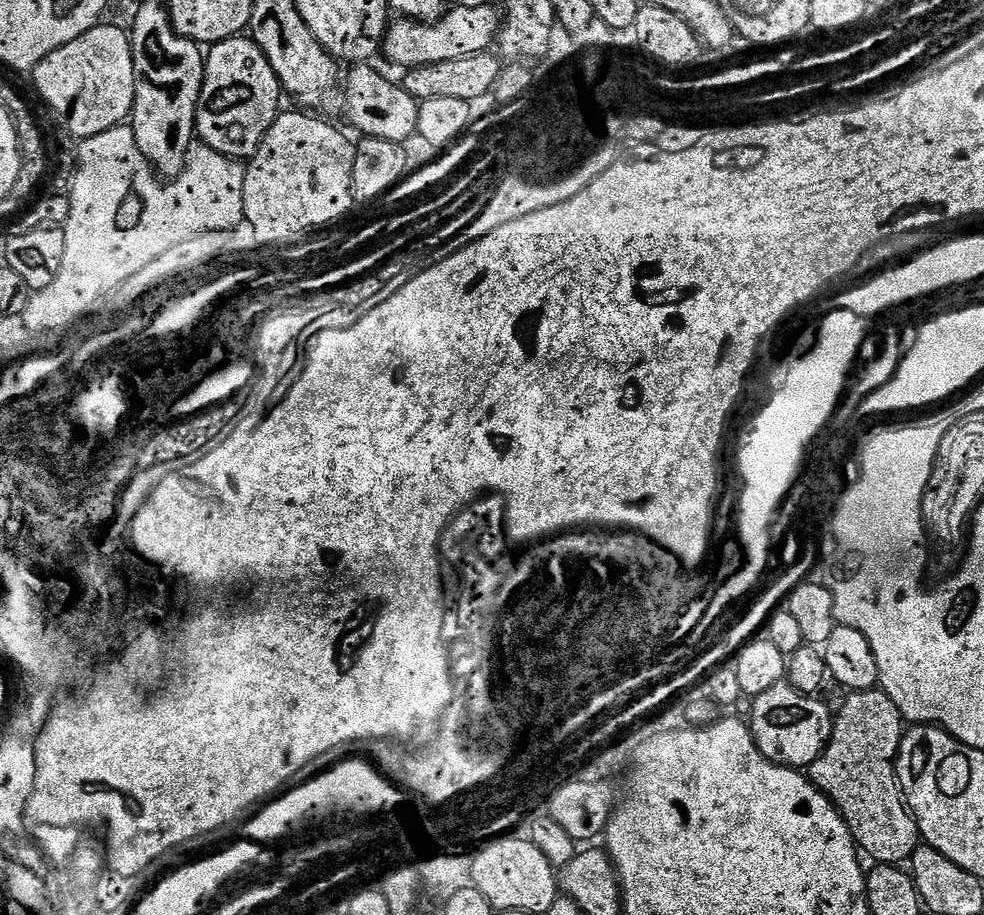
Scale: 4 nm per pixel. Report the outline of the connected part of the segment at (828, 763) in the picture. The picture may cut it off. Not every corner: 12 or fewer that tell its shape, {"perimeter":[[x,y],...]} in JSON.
{"perimeter":[[848,692],[810,769],[857,849],[903,865],[922,843],[896,777],[906,721]]}

